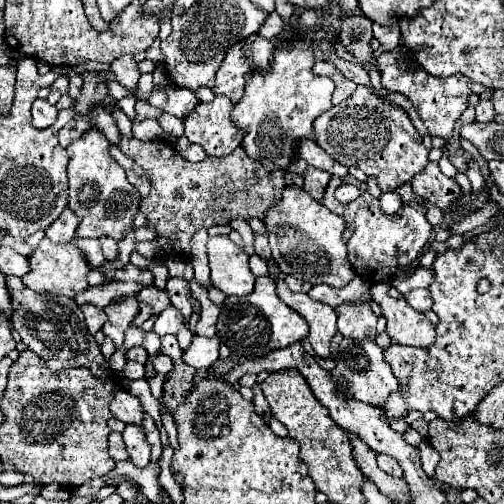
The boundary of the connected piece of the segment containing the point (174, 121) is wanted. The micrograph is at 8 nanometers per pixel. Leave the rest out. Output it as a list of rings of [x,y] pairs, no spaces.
[[[163,113],[158,119],[165,135],[174,136],[176,138],[184,134],[184,120],[172,114]]]

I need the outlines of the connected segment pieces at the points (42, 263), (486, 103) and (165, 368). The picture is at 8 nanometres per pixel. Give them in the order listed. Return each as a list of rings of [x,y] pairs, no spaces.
[[[44,238],[38,244],[38,248],[28,256],[28,262],[30,262],[30,272],[22,276],[22,282],[38,294],[60,294],[60,296],[74,298],[76,294],[80,294],[88,288],[86,276],[88,276],[90,266],[88,266],[84,254],[72,242],[52,244],[50,240]]]
[[[480,100],[476,104],[476,122],[482,122],[482,124],[488,124],[488,122],[494,122],[494,108],[490,104],[490,100]]]
[[[156,354],[156,356],[152,358],[152,364],[154,364],[154,370],[156,370],[158,374],[164,374],[164,376],[172,370],[172,360],[170,360],[168,356],[164,356],[164,354]]]

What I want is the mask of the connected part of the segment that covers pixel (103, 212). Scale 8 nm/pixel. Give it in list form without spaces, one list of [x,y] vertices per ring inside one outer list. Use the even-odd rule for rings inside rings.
[[[92,128],[86,136],[74,140],[66,150],[70,154],[68,162],[68,180],[70,180],[70,196],[68,208],[80,216],[80,224],[76,228],[76,238],[102,238],[110,236],[114,240],[122,240],[134,226],[132,220],[140,206],[140,194],[136,186],[126,180],[122,166],[110,156],[108,140],[98,130]]]

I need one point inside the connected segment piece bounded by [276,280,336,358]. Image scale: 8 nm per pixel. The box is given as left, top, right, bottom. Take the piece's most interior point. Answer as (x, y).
(322, 319)

